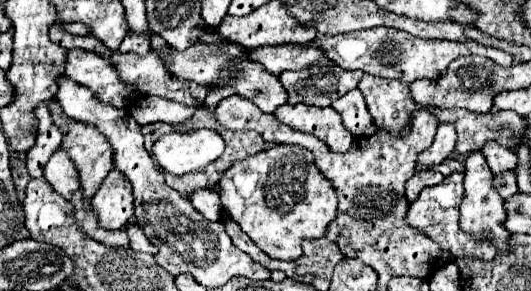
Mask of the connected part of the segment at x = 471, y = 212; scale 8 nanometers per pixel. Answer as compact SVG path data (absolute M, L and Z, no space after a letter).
M481 151L469 153L467 159L465 159L465 197L463 197L463 203L461 203L461 219L459 219L461 229L469 235L491 233L491 241L495 243L497 249L509 249L507 237L511 233L505 231L505 227L503 227L503 221L505 221L503 203L505 203L505 199L493 187L493 173L487 167L483 153Z

